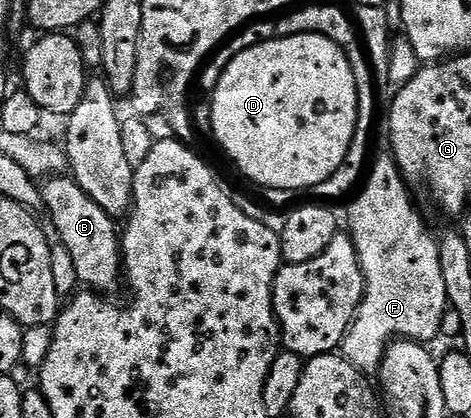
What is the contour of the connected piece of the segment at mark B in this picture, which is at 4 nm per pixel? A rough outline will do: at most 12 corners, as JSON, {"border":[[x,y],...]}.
{"border":[[71,176],[41,205],[82,287],[123,286],[118,223]]}

